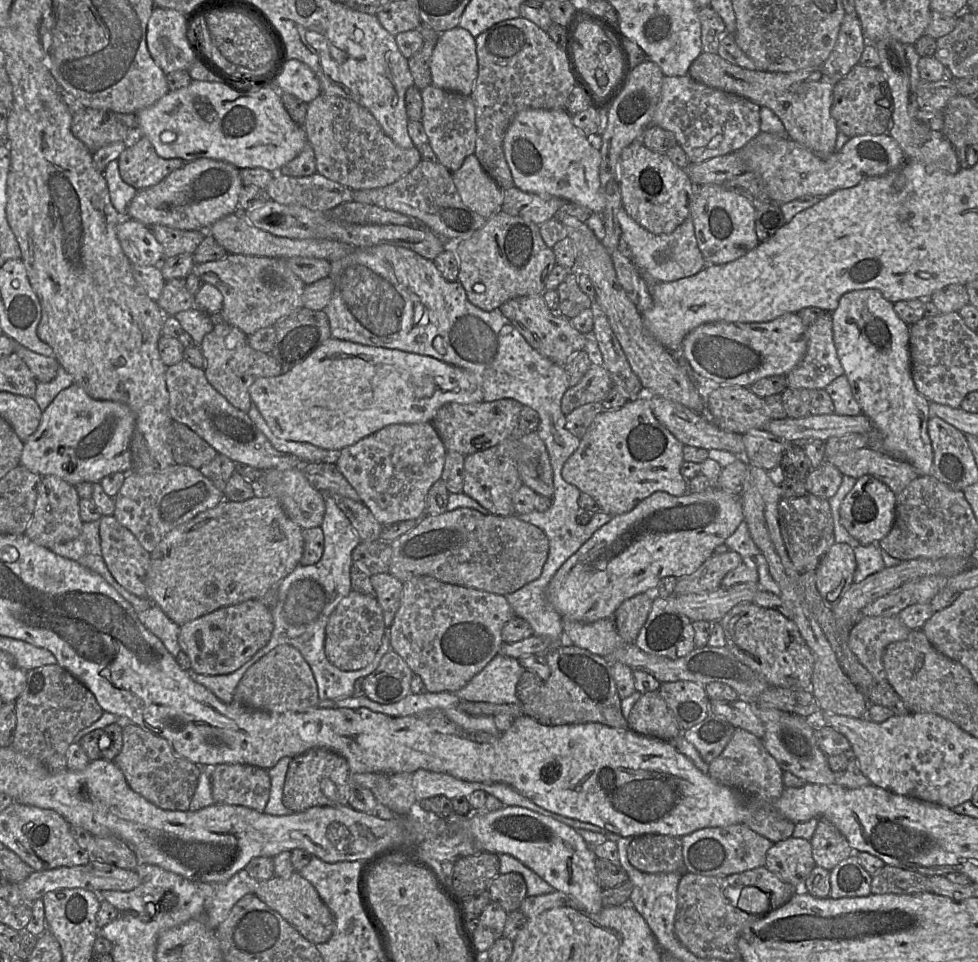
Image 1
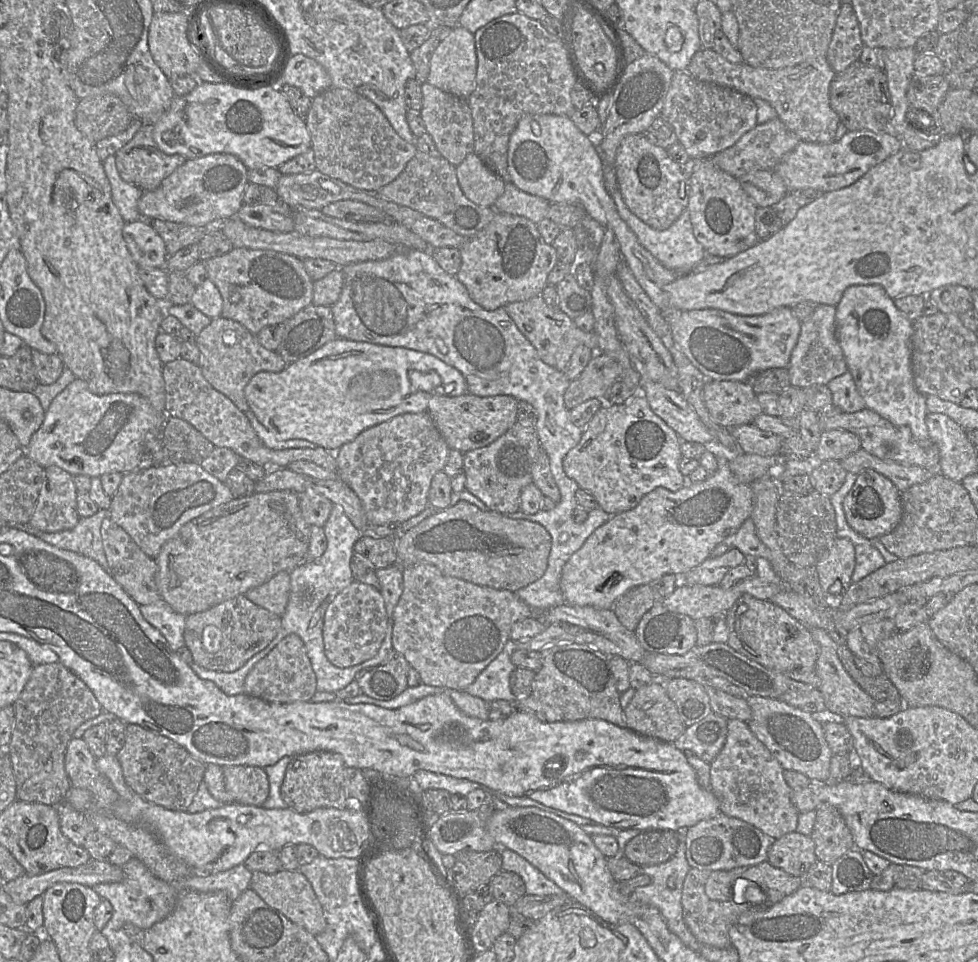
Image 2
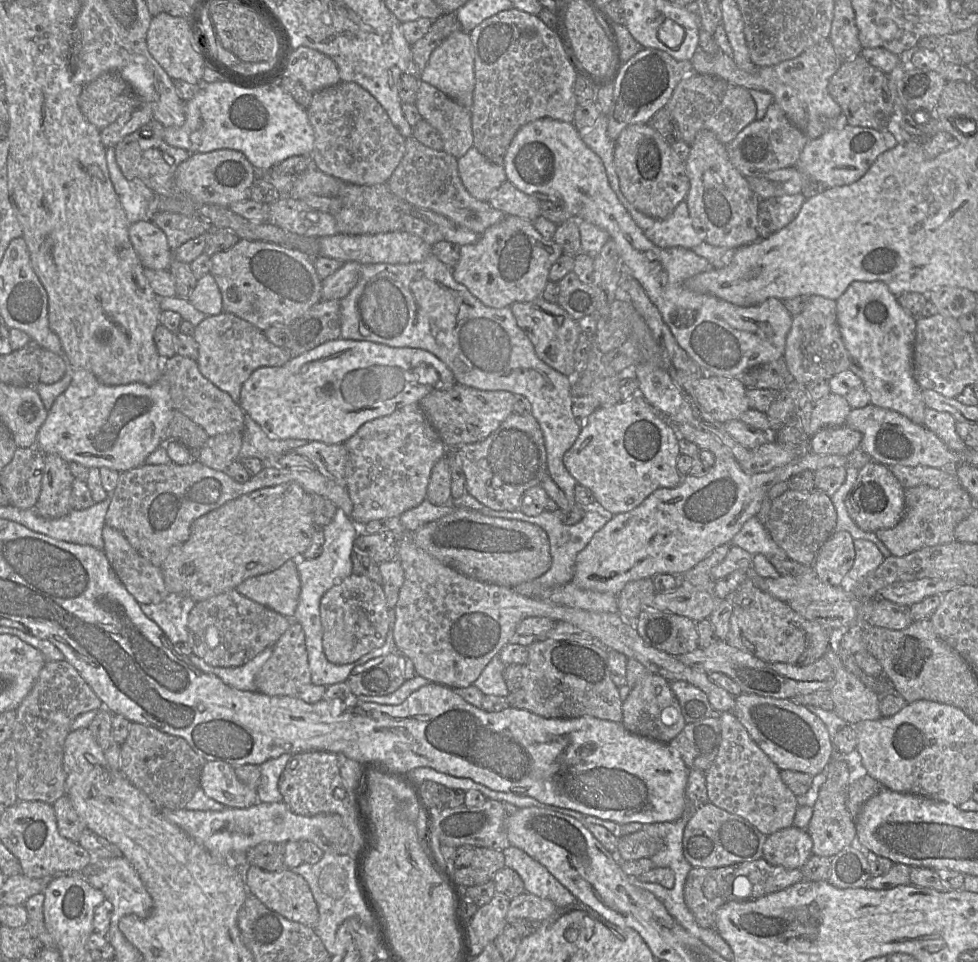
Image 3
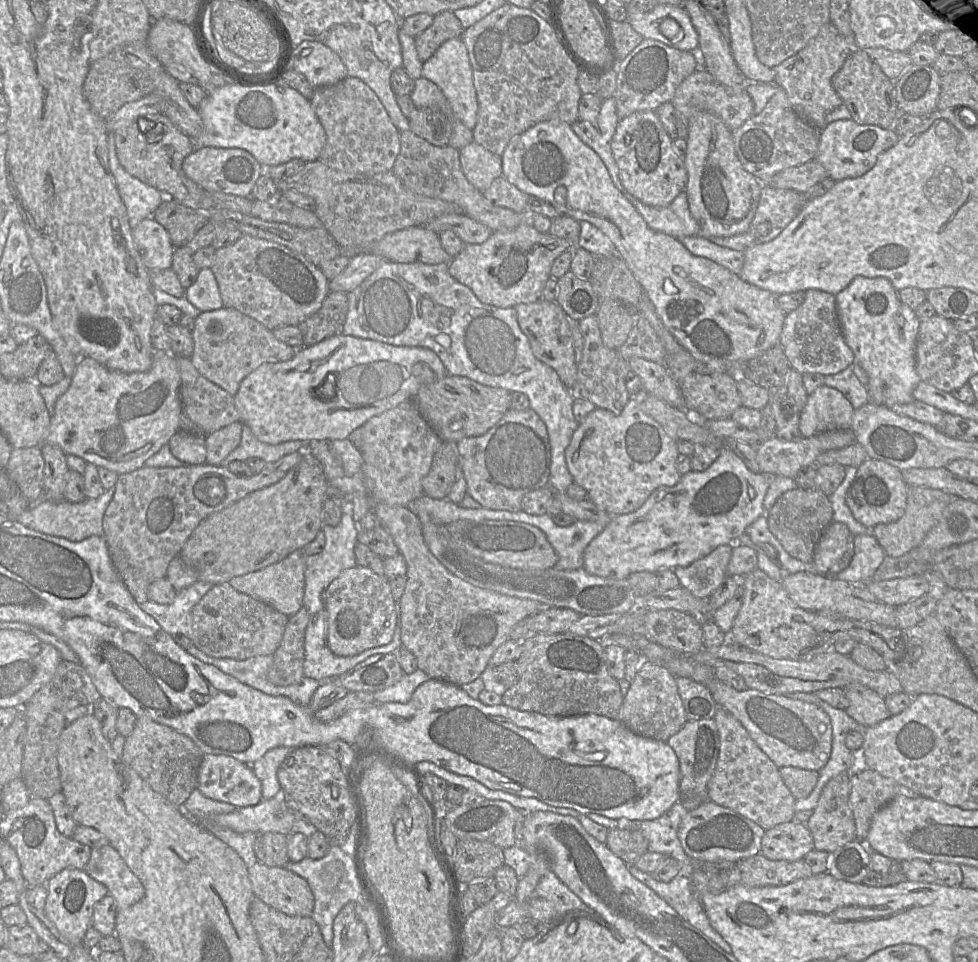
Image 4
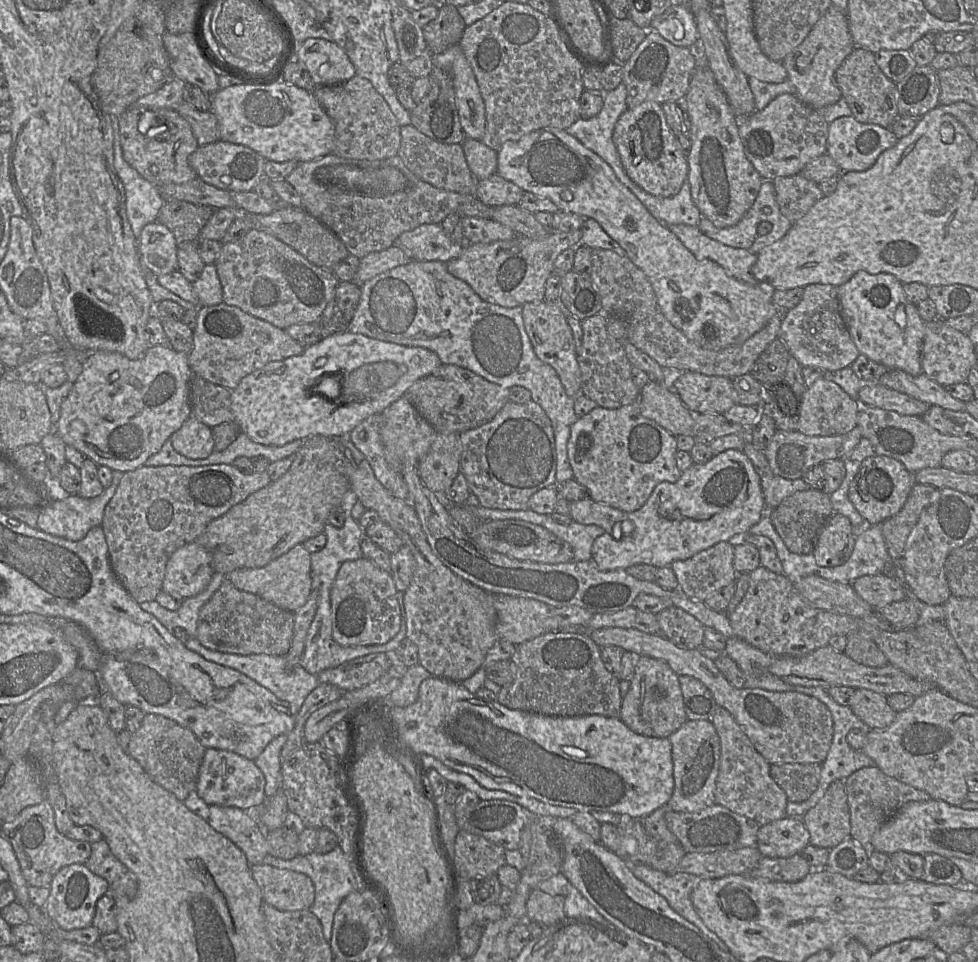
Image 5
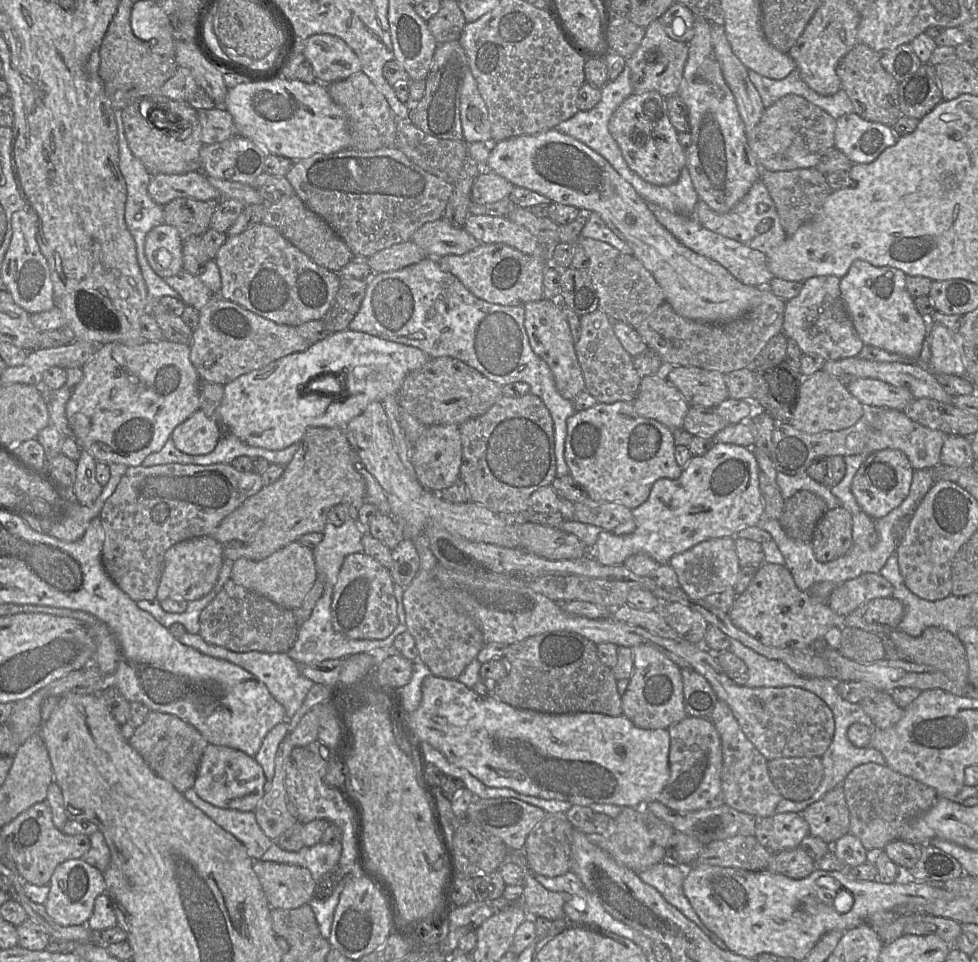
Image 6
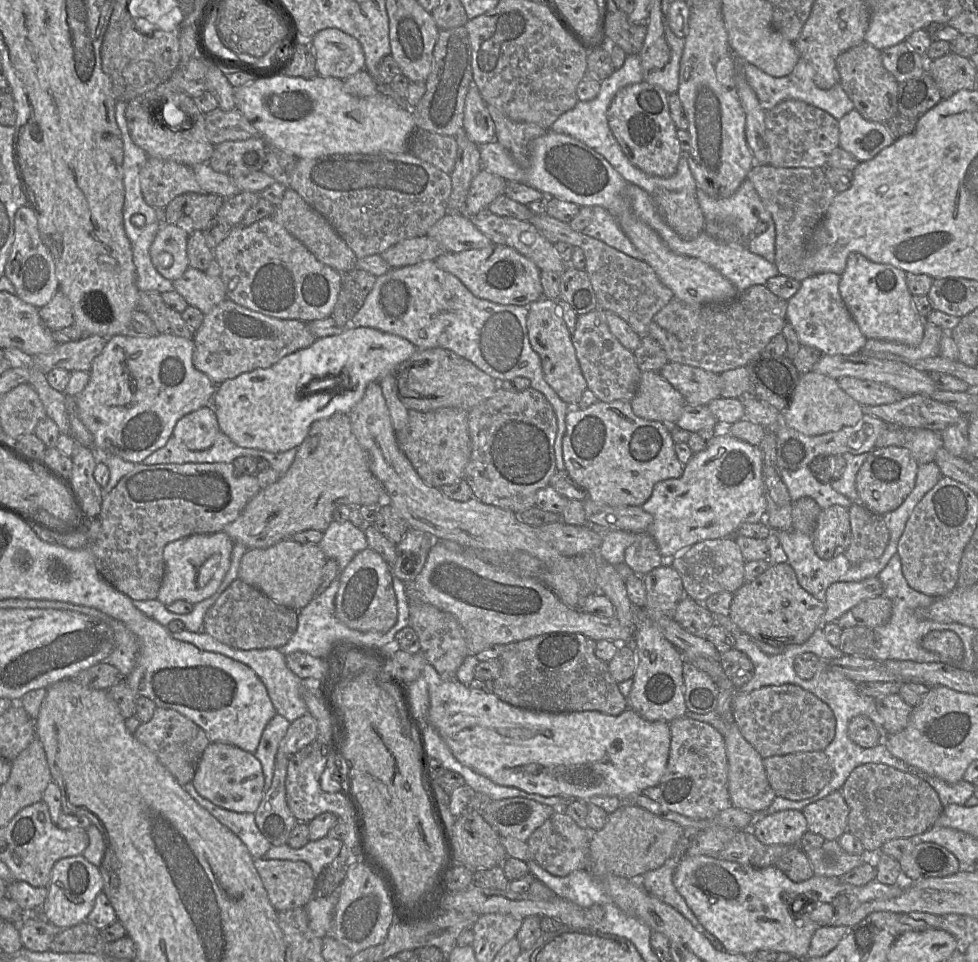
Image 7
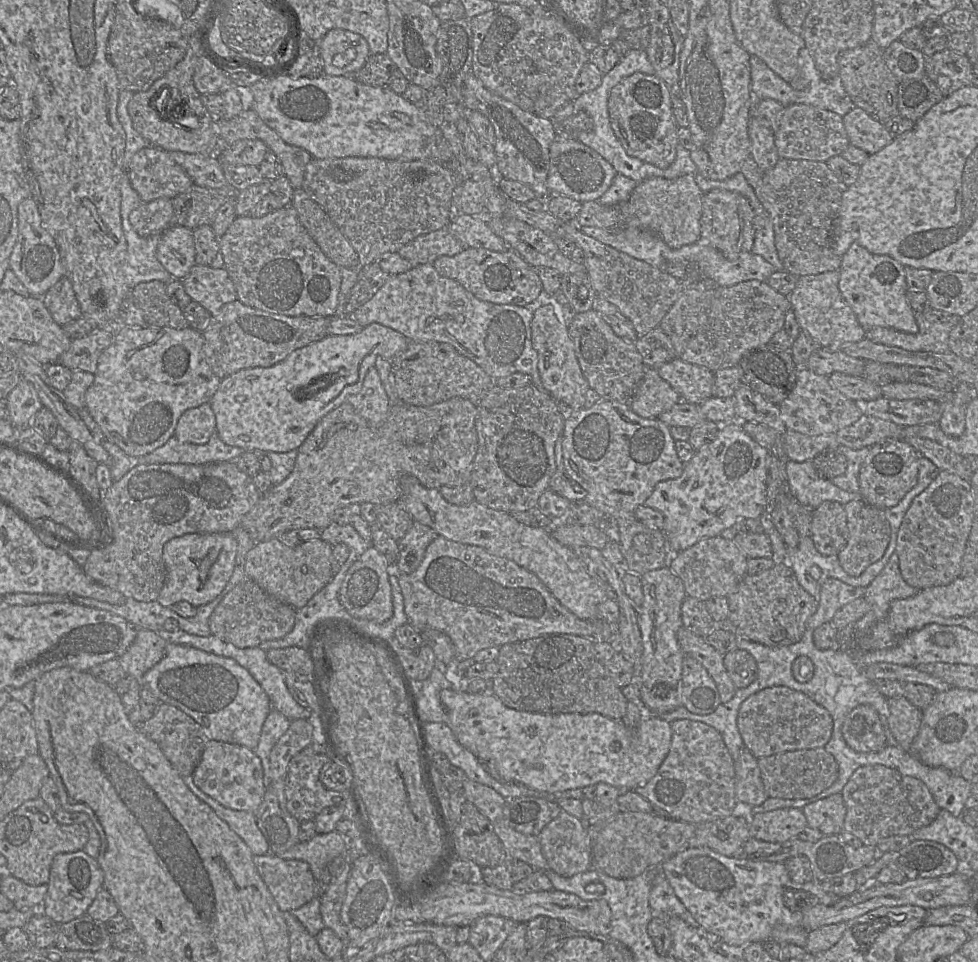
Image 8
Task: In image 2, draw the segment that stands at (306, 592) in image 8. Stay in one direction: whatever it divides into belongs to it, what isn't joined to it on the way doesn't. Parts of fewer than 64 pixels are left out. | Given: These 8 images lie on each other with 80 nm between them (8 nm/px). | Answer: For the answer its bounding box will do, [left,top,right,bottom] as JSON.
[244,571,290,616]

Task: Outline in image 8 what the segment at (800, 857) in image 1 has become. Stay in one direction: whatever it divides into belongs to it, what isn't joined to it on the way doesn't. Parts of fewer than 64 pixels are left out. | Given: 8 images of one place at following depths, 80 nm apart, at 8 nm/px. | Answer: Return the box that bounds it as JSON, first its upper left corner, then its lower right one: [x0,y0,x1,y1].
[749,808,807,842]

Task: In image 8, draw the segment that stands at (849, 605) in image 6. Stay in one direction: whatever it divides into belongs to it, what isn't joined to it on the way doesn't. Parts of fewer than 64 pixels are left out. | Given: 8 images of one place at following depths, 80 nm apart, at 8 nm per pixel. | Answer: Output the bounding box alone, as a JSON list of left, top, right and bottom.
[807,578,866,631]

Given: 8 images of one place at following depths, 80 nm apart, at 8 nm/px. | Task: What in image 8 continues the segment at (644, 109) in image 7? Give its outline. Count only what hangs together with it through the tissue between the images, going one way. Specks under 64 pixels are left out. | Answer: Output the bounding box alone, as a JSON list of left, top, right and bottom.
[608,72,679,169]

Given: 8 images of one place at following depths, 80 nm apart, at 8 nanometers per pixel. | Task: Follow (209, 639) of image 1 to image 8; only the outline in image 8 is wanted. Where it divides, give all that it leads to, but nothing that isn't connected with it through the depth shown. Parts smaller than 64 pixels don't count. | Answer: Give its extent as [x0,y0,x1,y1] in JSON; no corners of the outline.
[209,580,296,648]

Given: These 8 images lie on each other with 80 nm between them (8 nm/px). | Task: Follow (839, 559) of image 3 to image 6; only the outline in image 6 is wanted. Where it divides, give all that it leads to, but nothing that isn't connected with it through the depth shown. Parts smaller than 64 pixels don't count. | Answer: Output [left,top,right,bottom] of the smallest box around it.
[811,508,853,563]

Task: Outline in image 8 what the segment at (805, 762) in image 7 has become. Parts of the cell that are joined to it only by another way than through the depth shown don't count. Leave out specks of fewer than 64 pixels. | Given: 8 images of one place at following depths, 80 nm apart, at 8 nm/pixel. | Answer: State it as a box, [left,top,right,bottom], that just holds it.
[757,747,839,798]

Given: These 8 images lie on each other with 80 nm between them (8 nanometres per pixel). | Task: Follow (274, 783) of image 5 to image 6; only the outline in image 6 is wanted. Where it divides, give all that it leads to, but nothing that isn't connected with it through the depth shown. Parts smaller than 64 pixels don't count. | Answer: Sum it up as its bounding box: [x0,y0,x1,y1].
[254,720,288,792]

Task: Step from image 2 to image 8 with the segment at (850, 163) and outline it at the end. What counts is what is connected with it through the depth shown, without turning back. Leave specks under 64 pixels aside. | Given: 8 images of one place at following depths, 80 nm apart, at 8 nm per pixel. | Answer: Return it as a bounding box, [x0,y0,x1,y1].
[842,107,893,155]

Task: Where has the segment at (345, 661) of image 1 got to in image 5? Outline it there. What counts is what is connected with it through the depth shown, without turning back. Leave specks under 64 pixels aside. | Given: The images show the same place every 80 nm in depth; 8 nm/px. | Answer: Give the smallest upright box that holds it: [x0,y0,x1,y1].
[330,557,400,646]

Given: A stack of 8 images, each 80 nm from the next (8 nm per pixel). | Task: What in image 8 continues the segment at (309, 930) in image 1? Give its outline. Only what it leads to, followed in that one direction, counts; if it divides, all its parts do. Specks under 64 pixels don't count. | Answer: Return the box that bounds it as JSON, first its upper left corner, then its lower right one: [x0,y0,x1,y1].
[253,854,318,912]

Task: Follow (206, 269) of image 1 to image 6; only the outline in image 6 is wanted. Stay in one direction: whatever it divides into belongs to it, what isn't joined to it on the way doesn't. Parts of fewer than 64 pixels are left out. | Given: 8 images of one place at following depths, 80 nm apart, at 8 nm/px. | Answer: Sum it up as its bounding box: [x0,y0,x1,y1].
[215,223,341,327]

